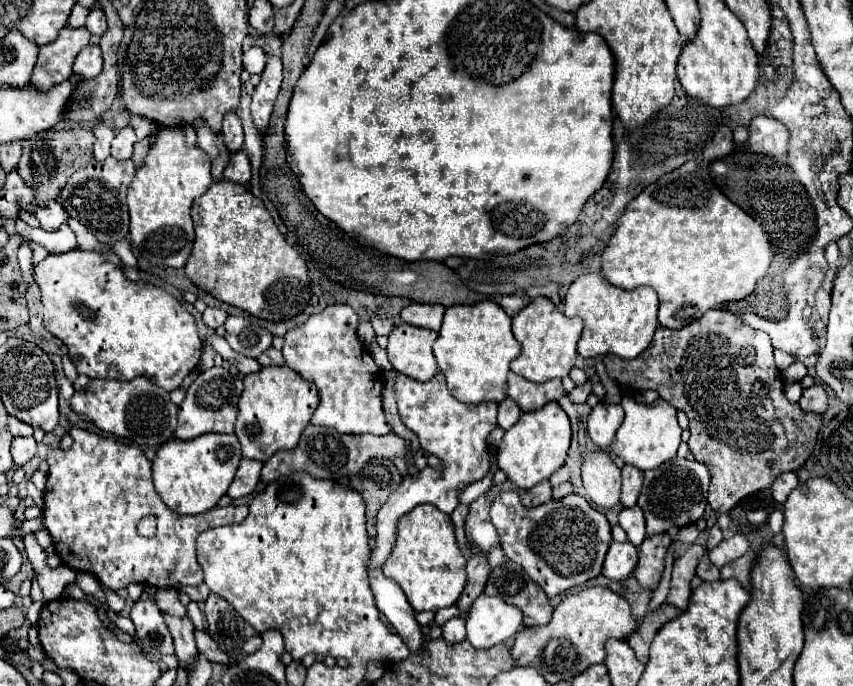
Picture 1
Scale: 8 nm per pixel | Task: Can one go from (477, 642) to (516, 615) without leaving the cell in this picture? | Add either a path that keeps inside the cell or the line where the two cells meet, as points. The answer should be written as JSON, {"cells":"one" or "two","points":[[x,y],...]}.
{"cells":"one","points":[[487,643]]}

